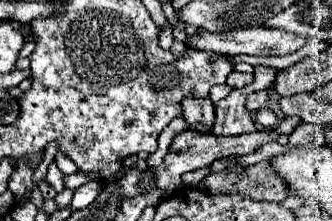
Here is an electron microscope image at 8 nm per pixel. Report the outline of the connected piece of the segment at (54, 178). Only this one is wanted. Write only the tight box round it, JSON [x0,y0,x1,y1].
[45,162,65,192]

